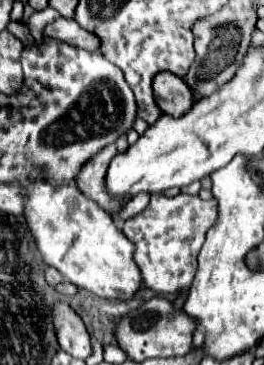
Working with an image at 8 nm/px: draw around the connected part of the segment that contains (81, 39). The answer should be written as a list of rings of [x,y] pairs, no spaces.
[[[60,18],[52,24],[48,24],[44,28],[44,36],[54,38],[54,40],[64,40],[66,44],[74,44],[74,46],[90,50],[90,52],[98,50],[98,44],[100,44],[100,40],[94,34],[86,32],[74,20],[68,20],[68,18]]]

